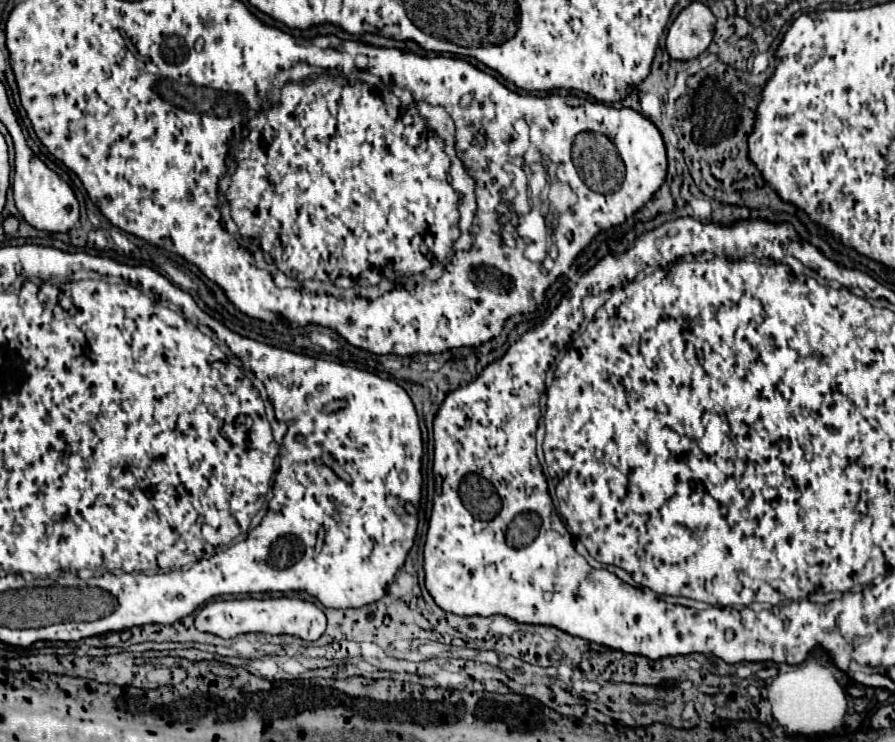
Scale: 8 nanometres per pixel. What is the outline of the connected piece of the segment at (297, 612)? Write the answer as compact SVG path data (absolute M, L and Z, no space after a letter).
M269 597L269 599L231 599L231 601L213 601L205 605L197 617L195 627L205 633L219 635L223 639L241 635L241 633L273 633L273 635L295 635L305 641L315 641L323 635L327 627L325 613L309 601L299 597Z

